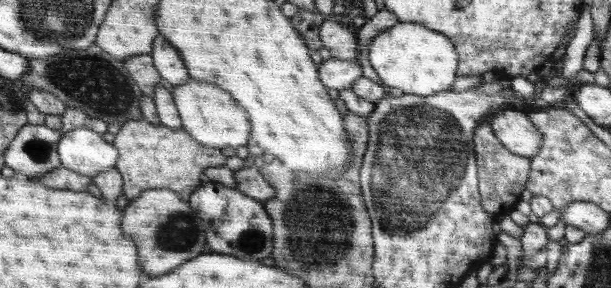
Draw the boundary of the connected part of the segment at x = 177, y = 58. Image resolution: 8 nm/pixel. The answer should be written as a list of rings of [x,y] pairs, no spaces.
[[[161,34],[154,40],[154,49],[150,57],[162,79],[174,86],[183,85],[192,78],[181,53]]]

